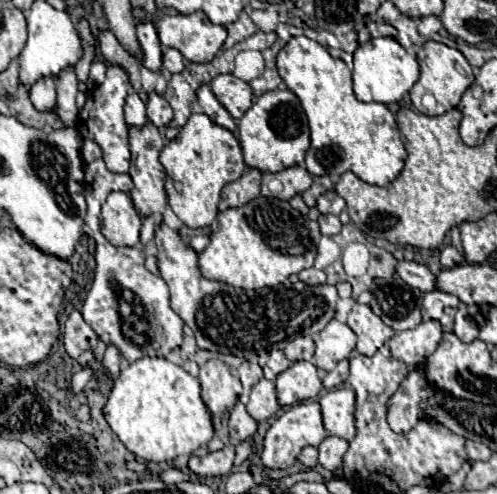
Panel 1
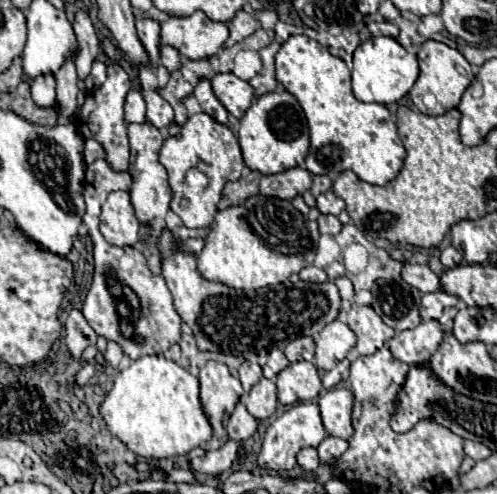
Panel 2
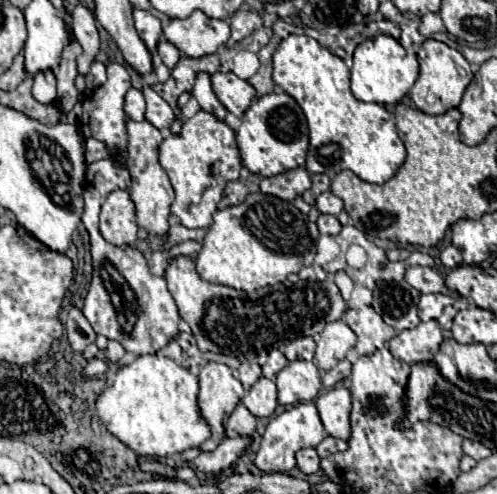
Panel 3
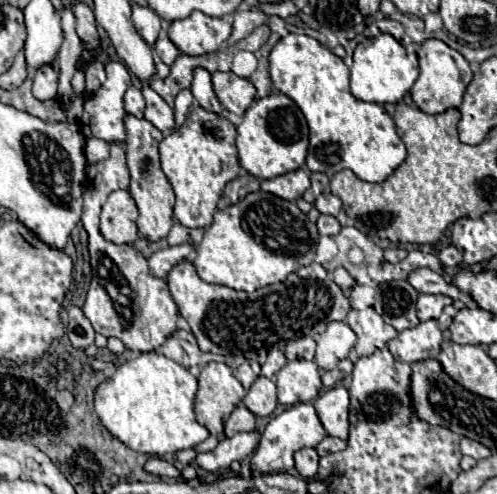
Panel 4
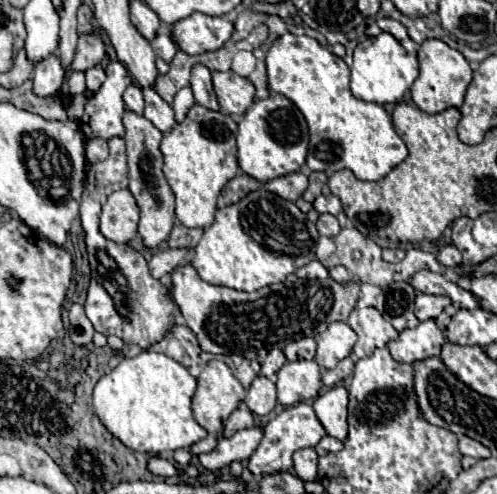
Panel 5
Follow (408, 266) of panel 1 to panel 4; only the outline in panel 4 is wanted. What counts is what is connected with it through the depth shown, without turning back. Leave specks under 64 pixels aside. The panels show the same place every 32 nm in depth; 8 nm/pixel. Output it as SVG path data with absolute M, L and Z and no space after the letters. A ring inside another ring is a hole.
M416 268L416 272L408 274L408 282L422 294L444 294L444 296L450 296L452 300L464 302L466 306L476 306L470 296L462 294L456 286L448 284L442 274L432 272L430 268Z

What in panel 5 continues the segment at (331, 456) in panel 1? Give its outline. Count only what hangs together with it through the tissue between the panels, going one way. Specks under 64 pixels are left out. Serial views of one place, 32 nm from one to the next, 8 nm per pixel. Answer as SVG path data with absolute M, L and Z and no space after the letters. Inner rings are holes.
M324 436L324 438L318 442L316 452L318 452L318 456L326 456L326 454L330 454L330 452L340 452L342 448L344 448L344 442L342 442L342 440L336 440L336 438L332 438L332 436Z

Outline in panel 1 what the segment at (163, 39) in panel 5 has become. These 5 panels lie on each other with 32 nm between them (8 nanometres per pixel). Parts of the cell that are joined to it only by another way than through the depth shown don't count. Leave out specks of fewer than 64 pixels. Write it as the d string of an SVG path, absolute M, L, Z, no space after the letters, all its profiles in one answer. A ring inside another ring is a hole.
M164 48L164 68L172 74L176 72L184 72L184 58L180 56L180 52L176 52L176 48Z

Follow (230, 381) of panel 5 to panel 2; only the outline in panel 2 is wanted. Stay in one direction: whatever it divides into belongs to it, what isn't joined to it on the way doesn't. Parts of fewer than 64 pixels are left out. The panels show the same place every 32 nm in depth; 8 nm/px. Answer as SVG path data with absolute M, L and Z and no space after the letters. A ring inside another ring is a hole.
M210 360L204 368L200 368L200 400L214 430L212 440L204 444L206 450L216 450L228 442L226 422L240 396L242 384L236 376L232 376L226 364Z

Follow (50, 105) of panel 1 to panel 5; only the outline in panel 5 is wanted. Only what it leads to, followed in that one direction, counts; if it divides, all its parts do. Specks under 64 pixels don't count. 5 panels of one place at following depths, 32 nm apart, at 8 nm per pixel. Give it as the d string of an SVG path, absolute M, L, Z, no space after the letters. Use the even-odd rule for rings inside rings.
M50 56L48 60L36 64L34 70L34 92L40 98L48 98L58 94L58 88L62 86L62 78L64 78L64 70L60 66L58 56Z

